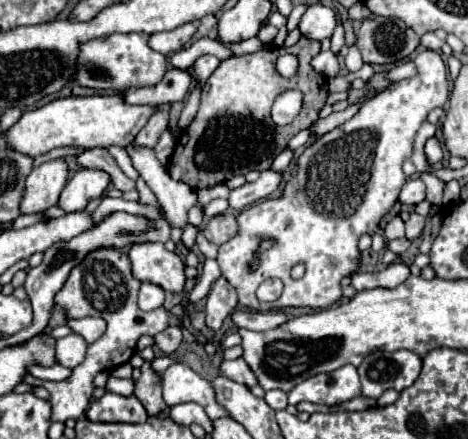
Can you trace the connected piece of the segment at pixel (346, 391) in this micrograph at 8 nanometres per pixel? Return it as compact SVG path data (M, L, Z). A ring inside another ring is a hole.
M346 364L330 374L316 374L288 392L288 404L296 406L300 402L314 404L340 404L360 396L360 378L358 370L352 364Z

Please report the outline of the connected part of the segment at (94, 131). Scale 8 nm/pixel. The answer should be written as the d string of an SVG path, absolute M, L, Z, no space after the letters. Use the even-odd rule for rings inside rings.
M124 94L58 98L38 110L22 114L22 118L6 132L6 138L14 150L30 158L46 154L48 150L58 146L128 146L156 110L158 106L136 106L124 102Z

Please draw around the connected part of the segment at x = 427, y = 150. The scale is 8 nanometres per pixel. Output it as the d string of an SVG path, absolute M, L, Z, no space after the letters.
M430 138L424 146L424 153L428 164L436 164L442 160L442 147L436 138Z

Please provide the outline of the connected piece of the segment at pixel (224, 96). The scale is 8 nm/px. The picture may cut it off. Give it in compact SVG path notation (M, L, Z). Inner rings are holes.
M300 36L300 40L294 46L284 48L284 52L294 52L300 56L300 70L294 78L284 78L278 74L278 48L264 48L242 56L234 54L220 62L220 66L212 72L212 78L208 78L202 88L202 102L196 118L182 132L176 144L172 164L180 166L182 170L180 182L192 186L194 190L202 190L222 184L236 174L266 170L286 148L290 138L318 118L320 108L326 104L328 86L324 86L326 78L310 66L310 60L320 52L320 42ZM284 90L300 90L304 94L304 106L292 124L276 126L270 110L272 102L284 94Z

